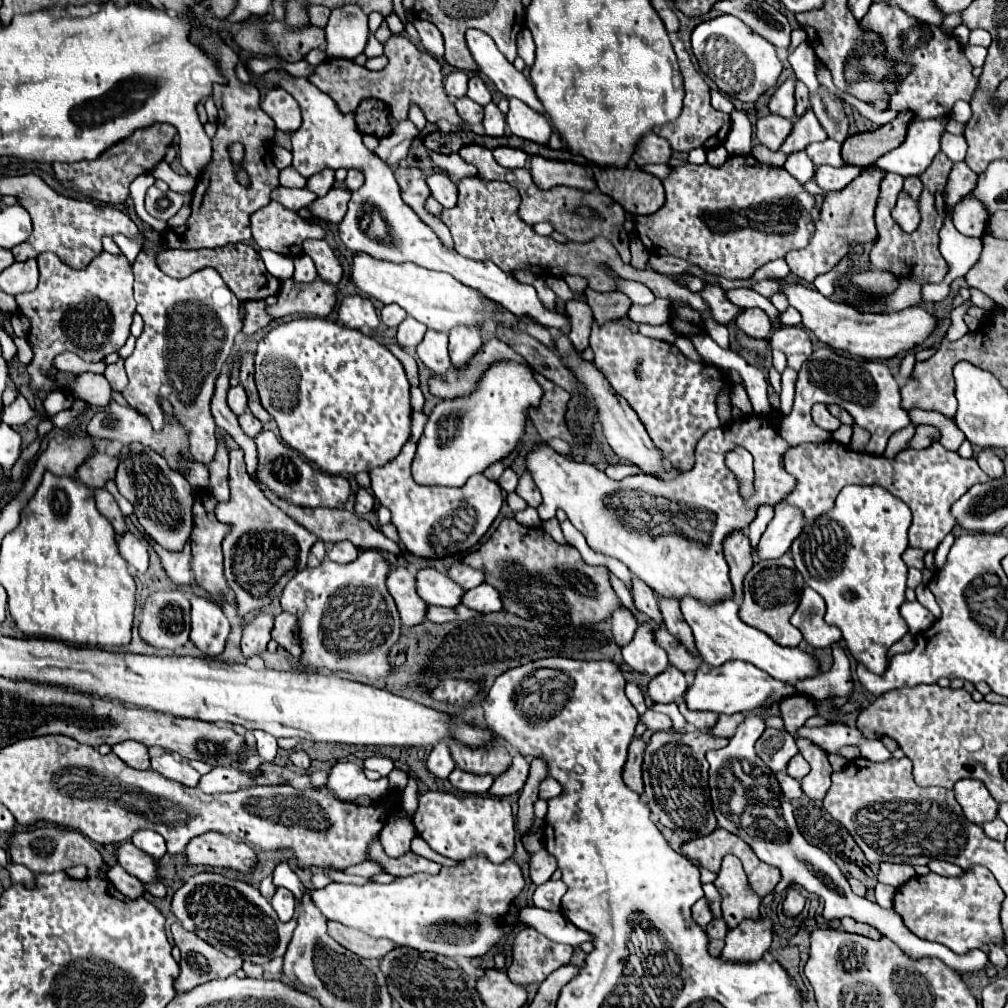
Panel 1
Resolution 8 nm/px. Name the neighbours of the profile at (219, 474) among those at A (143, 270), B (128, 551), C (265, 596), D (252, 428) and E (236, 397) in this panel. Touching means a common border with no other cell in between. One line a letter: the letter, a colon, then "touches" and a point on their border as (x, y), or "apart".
A: touches (214, 454)
B: apart
C: touches (228, 481)
D: apart
E: apart

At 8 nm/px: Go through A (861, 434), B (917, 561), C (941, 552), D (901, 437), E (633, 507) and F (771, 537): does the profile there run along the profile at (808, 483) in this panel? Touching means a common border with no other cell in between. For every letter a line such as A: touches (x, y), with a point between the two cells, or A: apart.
A: touches (856, 450)
B: touches (917, 547)
C: touches (941, 541)
D: touches (895, 455)
E: touches (794, 481)
F: touches (796, 508)

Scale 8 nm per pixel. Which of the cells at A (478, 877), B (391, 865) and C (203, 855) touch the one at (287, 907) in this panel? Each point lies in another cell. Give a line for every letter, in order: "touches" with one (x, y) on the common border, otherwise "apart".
A: touches (290, 891)
B: apart
C: apart

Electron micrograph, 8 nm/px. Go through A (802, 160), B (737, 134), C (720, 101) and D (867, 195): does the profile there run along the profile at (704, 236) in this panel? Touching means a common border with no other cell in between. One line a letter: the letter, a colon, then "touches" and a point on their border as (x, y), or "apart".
A: touches (791, 175)
B: touches (740, 154)
C: apart
D: touches (805, 245)

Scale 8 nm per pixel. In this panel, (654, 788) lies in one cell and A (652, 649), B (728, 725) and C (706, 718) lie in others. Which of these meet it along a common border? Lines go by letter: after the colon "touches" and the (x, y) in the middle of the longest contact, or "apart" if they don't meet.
A: apart
B: touches (719, 736)
C: touches (703, 731)

